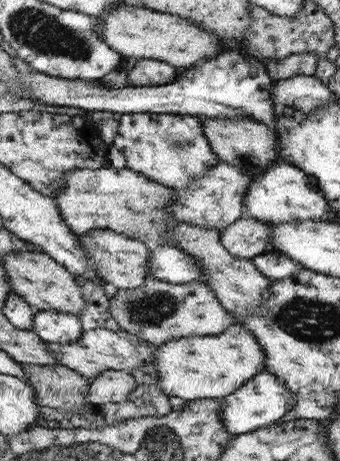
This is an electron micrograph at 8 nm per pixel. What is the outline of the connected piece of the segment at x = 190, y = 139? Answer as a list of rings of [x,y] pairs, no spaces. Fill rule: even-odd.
[[[153,112],[122,114],[113,143],[125,157],[127,168],[171,189],[187,187],[193,178],[200,178],[205,169],[222,162],[204,134],[204,123],[199,117],[191,115]]]

